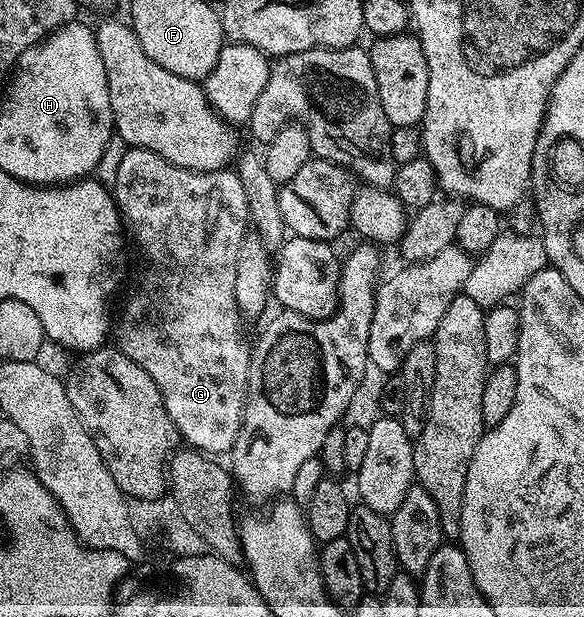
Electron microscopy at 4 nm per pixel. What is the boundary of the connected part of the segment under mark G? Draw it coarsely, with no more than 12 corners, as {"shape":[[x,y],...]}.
{"shape":[[127,148],[115,206],[139,280],[114,346],[188,448],[237,441],[252,344],[248,234],[211,184]]}

